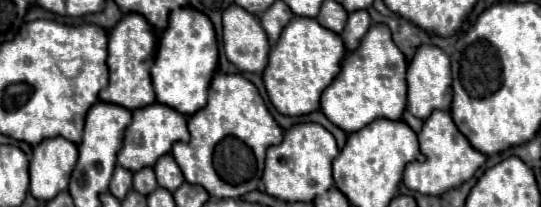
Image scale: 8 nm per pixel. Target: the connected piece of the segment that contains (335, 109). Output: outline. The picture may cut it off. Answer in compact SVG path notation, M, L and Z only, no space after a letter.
M372 24L358 50L346 54L340 74L324 90L320 100L324 116L348 134L362 130L376 118L400 120L406 108L406 66L408 62L404 54L392 42L390 28L384 24Z

